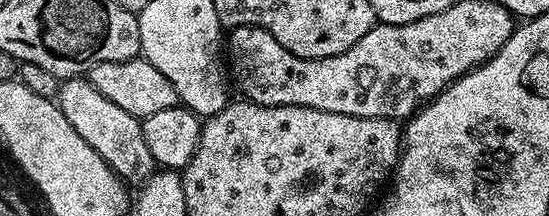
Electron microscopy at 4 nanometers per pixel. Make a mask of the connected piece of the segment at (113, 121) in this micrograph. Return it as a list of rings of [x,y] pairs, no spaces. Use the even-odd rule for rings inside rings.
[[[87,76],[69,77],[61,84],[58,104],[62,115],[102,155],[102,159],[116,173],[121,181],[129,186],[139,186],[157,172],[156,161],[150,155],[150,147],[146,147],[146,139],[142,136],[141,118],[130,115],[130,111],[122,111],[118,103],[110,103],[102,91],[98,91],[88,82]]]

